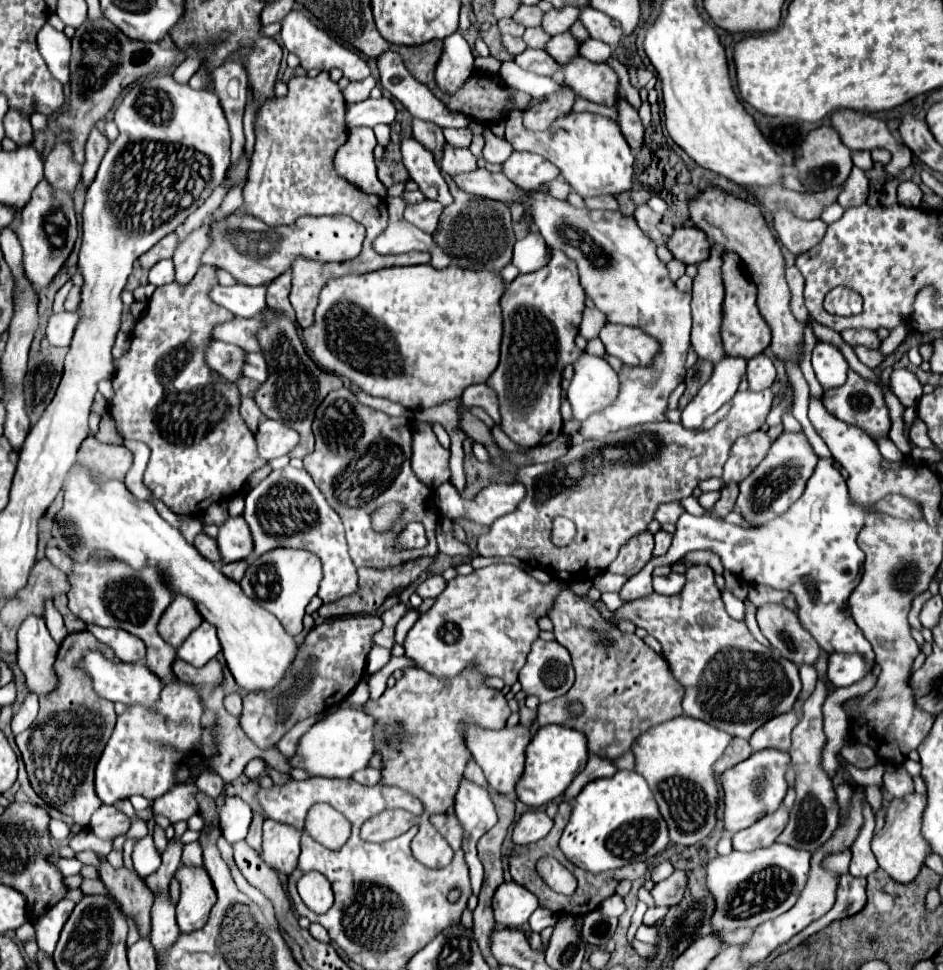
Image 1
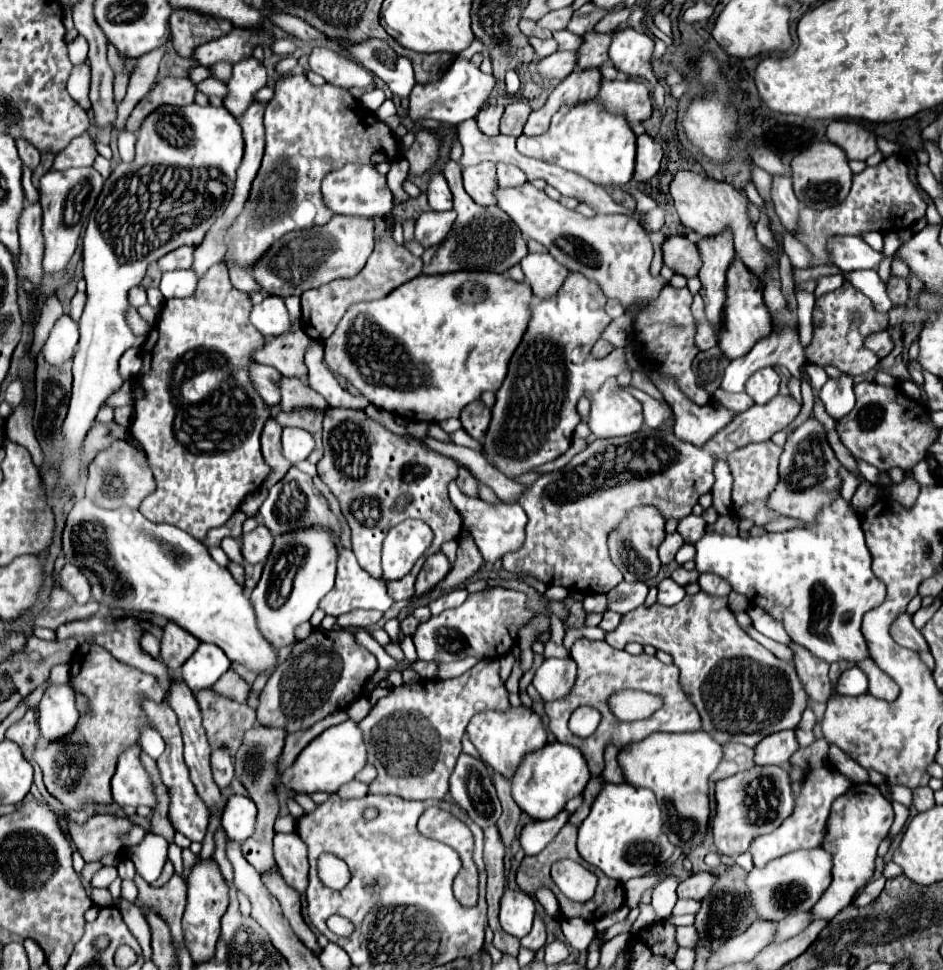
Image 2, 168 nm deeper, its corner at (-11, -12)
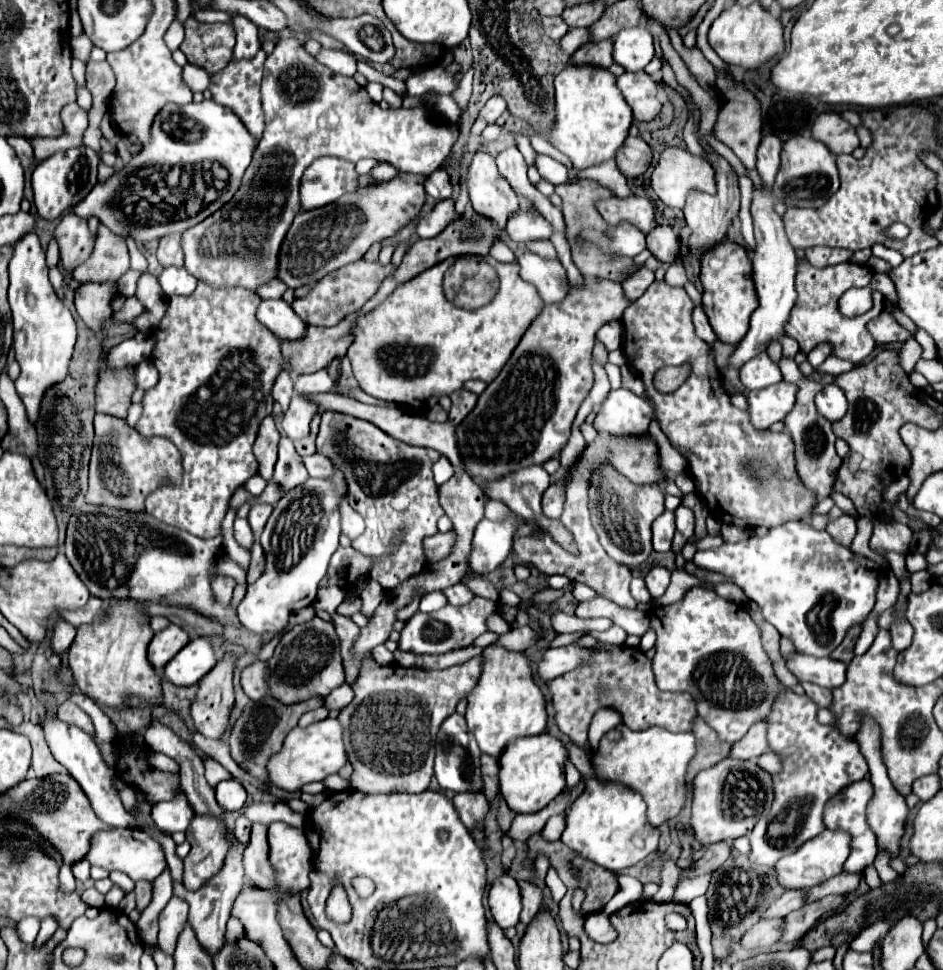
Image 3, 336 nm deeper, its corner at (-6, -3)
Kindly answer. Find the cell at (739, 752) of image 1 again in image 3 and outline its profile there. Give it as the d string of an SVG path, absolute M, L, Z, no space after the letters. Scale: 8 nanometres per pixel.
M700 718L696 720L696 726L692 732L698 738L698 754L694 756L694 760L688 766L688 774L686 774L688 782L692 782L700 770L706 770L706 768L718 764L720 760L728 758L730 748L732 748L732 744L718 740L718 734L710 726L706 726L704 720L700 720Z

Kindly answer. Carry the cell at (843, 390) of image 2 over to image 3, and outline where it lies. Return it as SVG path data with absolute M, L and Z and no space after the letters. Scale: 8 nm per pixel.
M834 382L824 384L822 390L816 394L816 408L826 420L830 420L830 422L840 420L848 408L848 402L846 402L842 388L838 388Z

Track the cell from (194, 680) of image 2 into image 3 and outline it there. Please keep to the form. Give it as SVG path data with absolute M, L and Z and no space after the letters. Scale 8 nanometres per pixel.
M200 636L196 640L190 640L186 648L182 648L182 652L178 652L178 656L174 656L170 664L166 664L164 674L168 682L176 686L192 686L200 682L216 662L214 644L210 642L210 638Z

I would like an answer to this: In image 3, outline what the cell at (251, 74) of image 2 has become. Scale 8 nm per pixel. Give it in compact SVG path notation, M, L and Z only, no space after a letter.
M232 16L234 18L234 30L236 30L236 48L240 48L240 58L232 58L232 60L250 60L258 54L260 46L260 38L258 38L258 28L242 18L242 16Z

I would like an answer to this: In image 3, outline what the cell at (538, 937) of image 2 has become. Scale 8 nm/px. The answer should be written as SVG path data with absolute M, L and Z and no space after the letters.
M520 882L520 890L522 890L522 906L524 906L520 922L524 926L528 926L528 924L532 924L534 916L538 916L540 908L542 908L542 890L530 882Z

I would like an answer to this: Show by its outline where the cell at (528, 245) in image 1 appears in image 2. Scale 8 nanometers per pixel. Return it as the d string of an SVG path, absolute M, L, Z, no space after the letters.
M531 253L531 255L523 257L523 261L519 265L521 265L525 279L529 281L535 297L539 297L541 301L553 299L569 275L569 271L563 265L559 265L549 253L545 253L545 255Z

